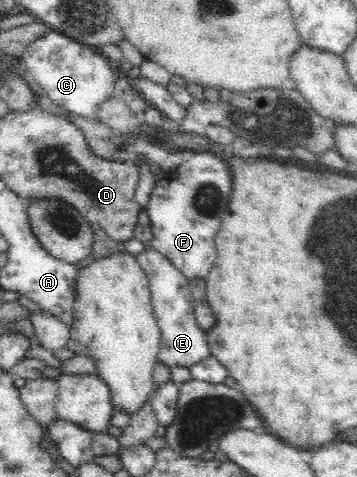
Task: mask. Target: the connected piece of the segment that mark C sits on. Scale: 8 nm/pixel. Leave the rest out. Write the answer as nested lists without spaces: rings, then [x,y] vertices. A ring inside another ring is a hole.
[[[46,31],[24,49],[21,57],[26,62],[26,72],[40,85],[40,94],[51,108],[62,108],[82,118],[98,119],[101,105],[113,96],[116,73],[110,66],[111,61],[100,51],[71,40],[60,32]],[[54,51],[60,53],[58,65],[50,63],[50,55]]]

